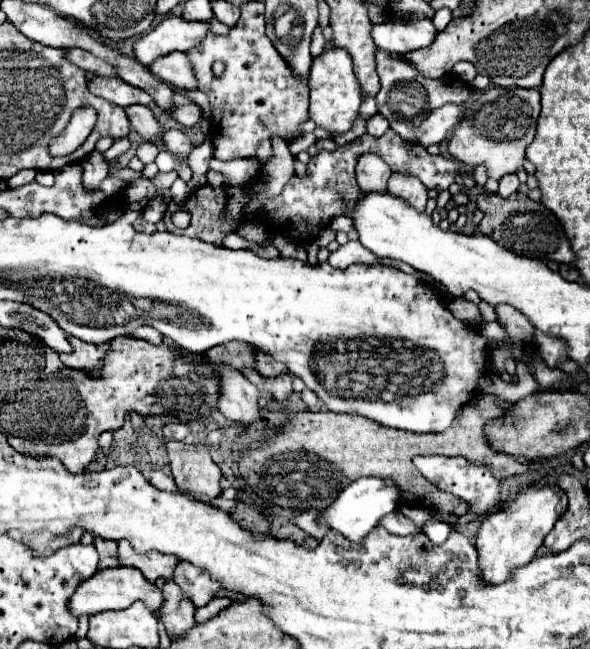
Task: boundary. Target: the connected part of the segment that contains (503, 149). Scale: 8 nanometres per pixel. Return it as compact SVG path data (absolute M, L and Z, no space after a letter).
M489 88L477 94L453 130L447 150L449 154L463 162L467 168L483 164L489 178L501 180L505 174L515 174L525 164L525 148L535 138L535 126L539 118L539 90L527 88Z

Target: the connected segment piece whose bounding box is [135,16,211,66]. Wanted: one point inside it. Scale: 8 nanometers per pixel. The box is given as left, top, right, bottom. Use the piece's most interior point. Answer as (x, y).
(174, 33)

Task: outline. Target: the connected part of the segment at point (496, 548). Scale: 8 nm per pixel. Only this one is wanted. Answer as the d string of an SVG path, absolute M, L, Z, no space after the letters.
M527 488L503 510L487 516L475 538L481 580L487 584L501 584L513 574L513 570L529 564L537 548L543 544L543 538L549 534L557 518L565 512L565 506L567 498L557 488Z

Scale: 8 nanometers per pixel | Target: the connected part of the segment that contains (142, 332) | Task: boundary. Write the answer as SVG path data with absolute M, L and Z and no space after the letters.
M141 326L141 328L137 328L131 336L135 336L135 338L143 338L143 340L147 340L147 342L153 342L153 344L159 344L159 342L163 342L163 336L155 330L155 328L151 328L151 326Z

